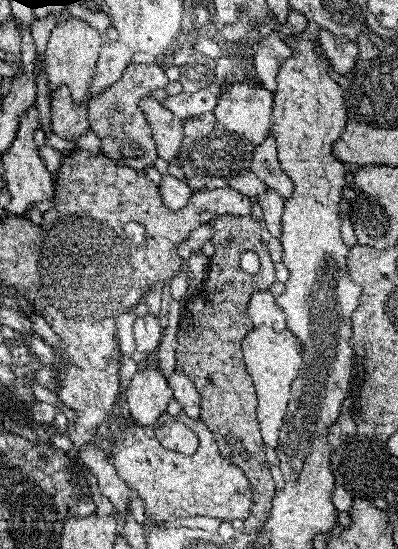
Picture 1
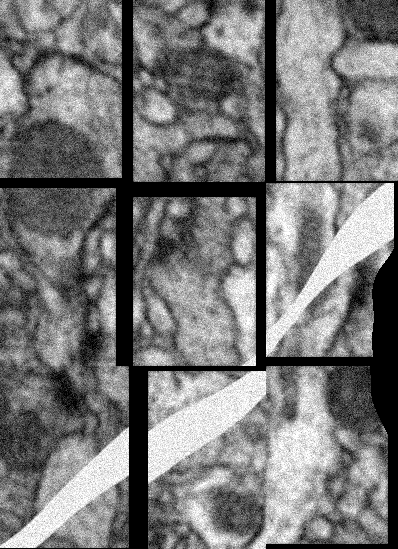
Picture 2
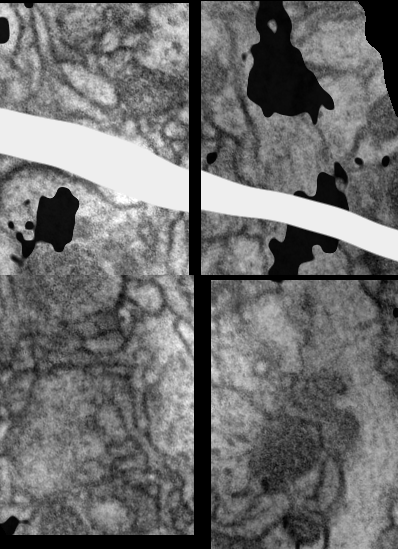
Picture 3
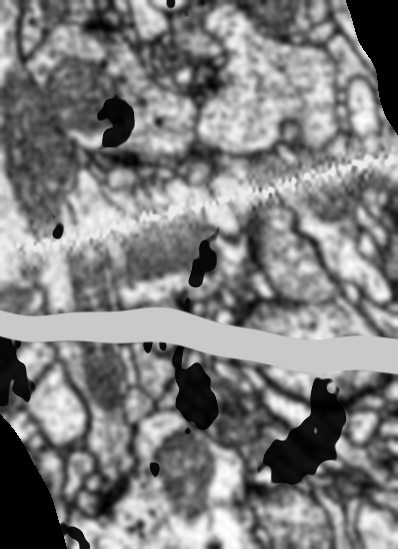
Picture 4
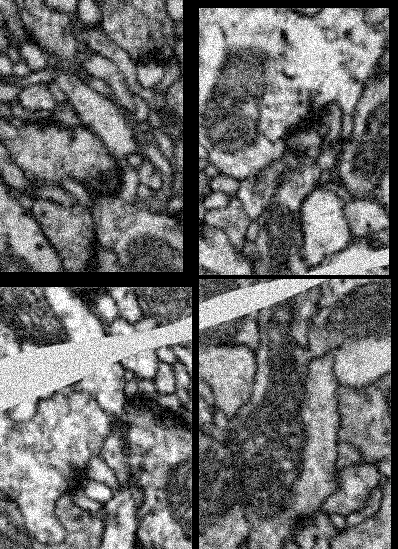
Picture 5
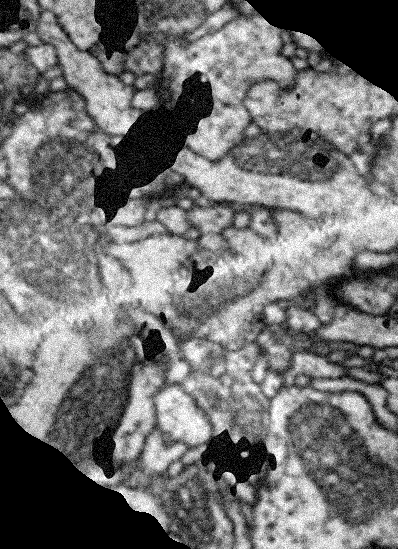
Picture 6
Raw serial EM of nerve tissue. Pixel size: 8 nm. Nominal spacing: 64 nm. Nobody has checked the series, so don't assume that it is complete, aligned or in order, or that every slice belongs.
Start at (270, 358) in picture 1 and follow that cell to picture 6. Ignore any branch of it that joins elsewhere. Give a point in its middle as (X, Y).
(148, 263)

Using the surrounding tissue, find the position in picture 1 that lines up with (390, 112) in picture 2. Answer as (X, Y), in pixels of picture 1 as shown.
(394, 202)

